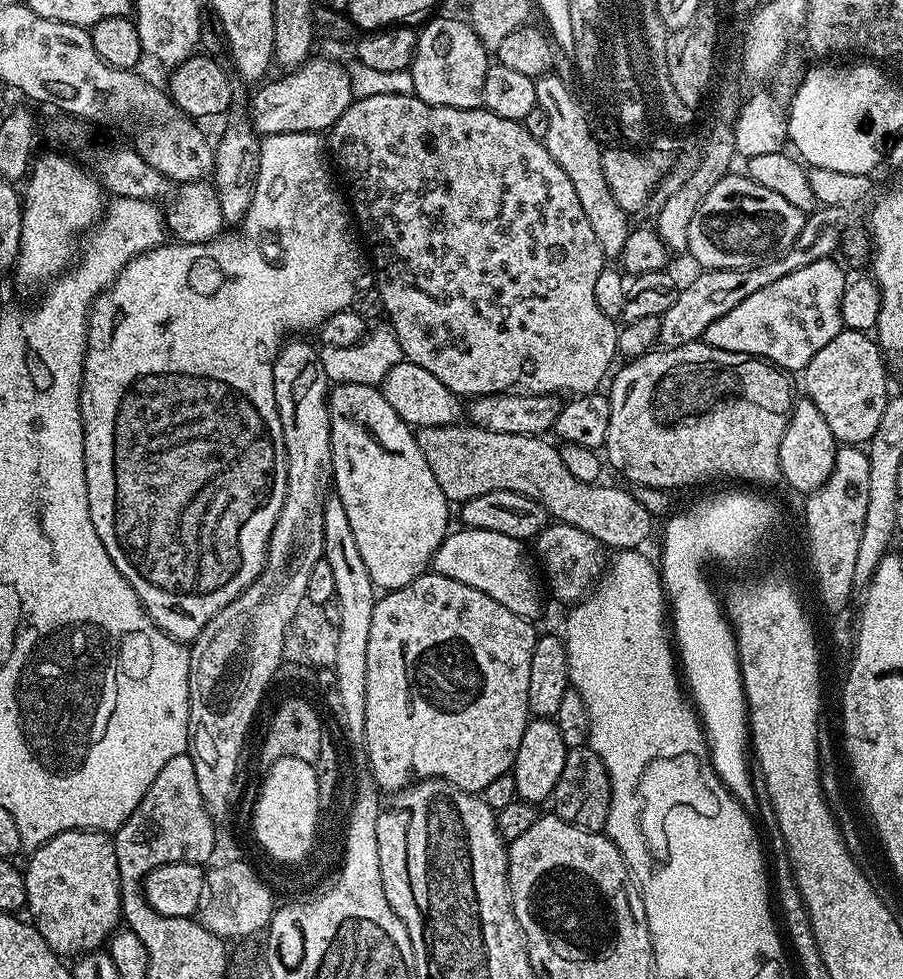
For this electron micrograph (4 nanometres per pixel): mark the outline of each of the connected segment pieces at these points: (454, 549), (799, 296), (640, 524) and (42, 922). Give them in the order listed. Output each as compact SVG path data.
M461 527L459 531L449 531L442 546L438 546L430 565L431 571L439 576L454 578L454 582L462 582L465 586L474 586L474 590L482 590L482 594L490 594L494 602L502 602L506 610L514 610L514 614L524 620L539 621L544 612L545 593L537 565L529 549L528 552L524 549L527 548L525 541L494 530Z
M819 259L758 290L712 322L703 341L715 349L759 356L786 372L803 371L810 358L843 329L841 302L848 278L834 261Z
M471 422L455 424L431 424L416 432L416 441L430 466L442 494L449 502L463 502L478 498L478 494L490 494L490 490L514 490L534 498L548 511L553 521L569 524L594 538L608 550L636 550L640 543L652 532L653 513L642 506L639 495L627 492L624 488L611 488L605 482L584 484L566 470L556 444L547 444L547 439L522 434L498 434L485 428L478 428Z
M87 828L70 830L50 838L40 848L31 849L28 868L23 869L26 882L27 915L36 925L38 934L61 958L79 958L85 952L103 949L121 923L120 875L115 839L107 832L93 832Z

